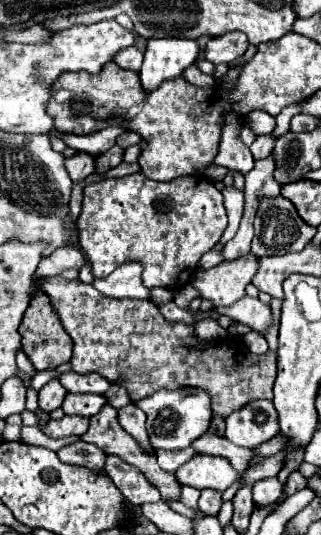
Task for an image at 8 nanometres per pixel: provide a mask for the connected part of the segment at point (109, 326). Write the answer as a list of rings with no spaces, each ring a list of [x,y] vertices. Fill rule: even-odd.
[[[60,275],[44,277],[40,283],[30,285],[30,295],[38,289],[48,295],[52,309],[58,313],[66,333],[74,341],[74,355],[70,359],[72,369],[84,375],[98,373],[110,383],[122,385],[132,403],[150,397],[160,389],[196,387],[210,395],[212,413],[226,419],[254,399],[274,397],[272,385],[278,359],[274,351],[252,355],[240,341],[200,341],[194,333],[194,325],[166,321],[152,301],[112,299],[80,279],[68,281]],[[130,309],[136,309],[136,317]]]

